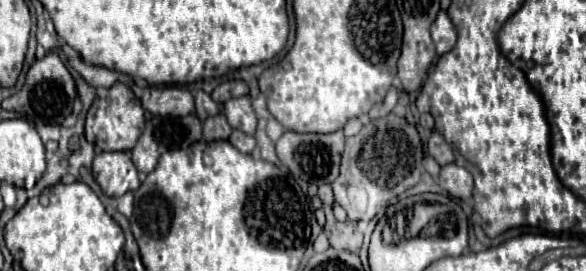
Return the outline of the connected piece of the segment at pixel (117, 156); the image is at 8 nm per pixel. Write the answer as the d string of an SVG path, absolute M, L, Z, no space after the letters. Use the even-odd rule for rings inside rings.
M100 152L92 164L94 178L106 196L122 196L138 190L138 170L128 152Z

